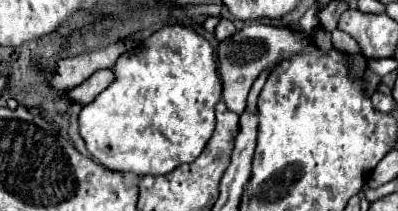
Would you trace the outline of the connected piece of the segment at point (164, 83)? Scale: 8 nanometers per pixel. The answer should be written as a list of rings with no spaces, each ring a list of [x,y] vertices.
[[[164,25],[160,31],[152,33],[144,43],[140,43],[136,49],[132,51],[126,51],[118,57],[118,61],[114,63],[112,67],[112,73],[114,73],[114,81],[88,105],[82,107],[80,115],[78,115],[78,131],[80,131],[80,137],[84,139],[86,143],[86,149],[90,151],[90,155],[100,163],[104,165],[106,169],[112,169],[112,171],[128,171],[128,173],[134,173],[134,175],[166,175],[170,173],[172,169],[176,169],[178,165],[182,163],[190,163],[194,161],[202,149],[206,147],[206,143],[210,141],[212,133],[214,133],[214,125],[216,125],[216,117],[214,117],[214,107],[216,103],[222,99],[222,79],[218,77],[218,65],[216,65],[216,57],[214,57],[214,49],[212,45],[202,37],[198,35],[192,27],[184,27],[184,25]]]

